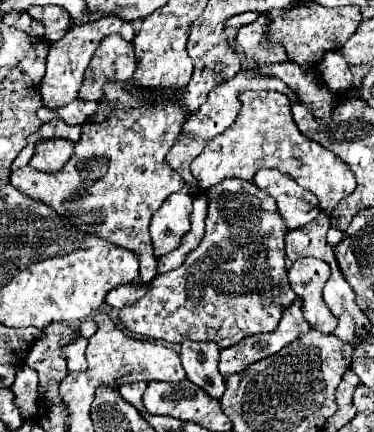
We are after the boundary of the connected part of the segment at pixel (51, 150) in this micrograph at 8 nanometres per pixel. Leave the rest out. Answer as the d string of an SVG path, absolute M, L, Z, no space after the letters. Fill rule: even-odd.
M46 139L36 145L34 157L30 159L30 167L42 173L58 173L62 165L70 159L74 151L74 143L66 139Z

